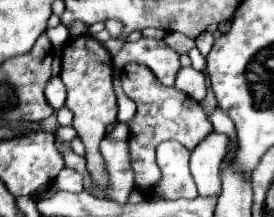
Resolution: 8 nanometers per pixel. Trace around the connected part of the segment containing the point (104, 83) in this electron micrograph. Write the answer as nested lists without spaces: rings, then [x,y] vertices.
[[[82,35],[78,39],[70,39],[62,51],[62,81],[68,89],[66,107],[74,113],[72,127],[78,131],[86,147],[86,167],[98,185],[104,183],[104,161],[98,153],[98,145],[106,135],[106,123],[116,123],[116,97],[112,91],[112,57],[92,35]]]

